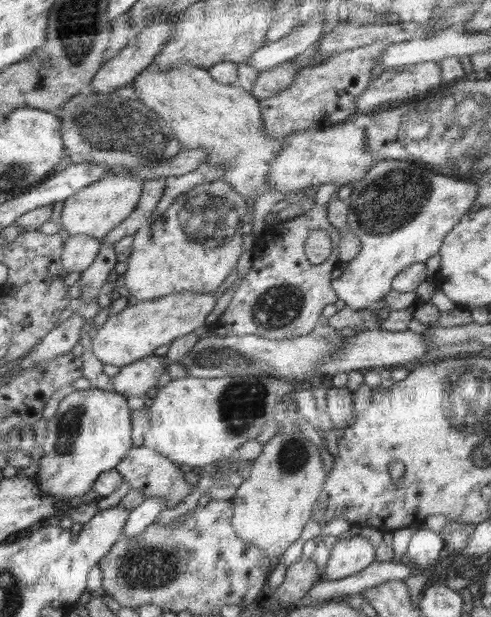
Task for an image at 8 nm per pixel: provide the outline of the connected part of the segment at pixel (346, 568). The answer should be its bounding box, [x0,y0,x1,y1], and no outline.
[323,534,374,580]

